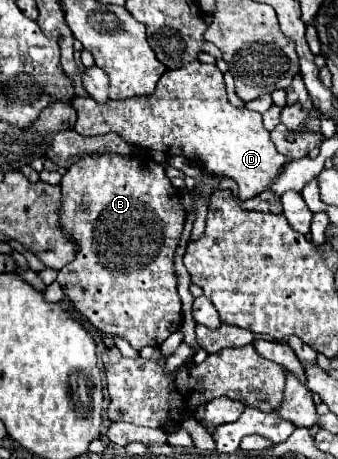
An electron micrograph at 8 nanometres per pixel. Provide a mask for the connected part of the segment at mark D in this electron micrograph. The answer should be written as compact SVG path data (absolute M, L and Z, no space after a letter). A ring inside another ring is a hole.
M192 62L188 66L182 66L178 70L166 70L162 78L158 80L156 92L152 96L138 96L130 100L110 100L106 104L98 104L90 96L74 96L74 102L70 102L78 114L74 130L80 136L98 136L98 134L108 134L116 132L120 134L128 144L148 148L148 150L158 150L168 156L184 156L190 162L196 162L198 166L204 166L206 172L210 174L220 174L232 178L240 188L238 196L242 200L258 196L260 192L266 190L270 180L278 174L278 170L288 162L272 144L270 132L264 130L262 126L262 116L252 110L240 110L234 108L228 98L226 98L226 88L224 88L224 78L220 70L214 64L202 64L202 62Z

